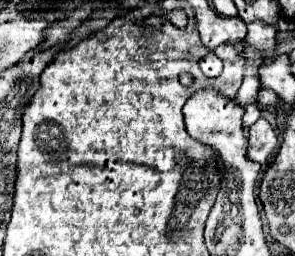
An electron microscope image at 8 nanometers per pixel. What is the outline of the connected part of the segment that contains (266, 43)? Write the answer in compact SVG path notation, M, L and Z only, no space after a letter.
M252 22L247 24L246 42L248 46L256 48L258 52L264 52L264 64L272 64L276 60L276 40L274 40L276 28L264 26L264 22Z

